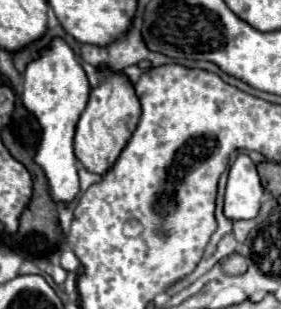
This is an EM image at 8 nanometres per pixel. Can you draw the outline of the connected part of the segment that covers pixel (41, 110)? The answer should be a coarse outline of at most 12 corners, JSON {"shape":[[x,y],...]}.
{"shape":[[54,38],[26,66],[22,104],[42,138],[52,200],[80,194],[74,130],[90,84]]}

